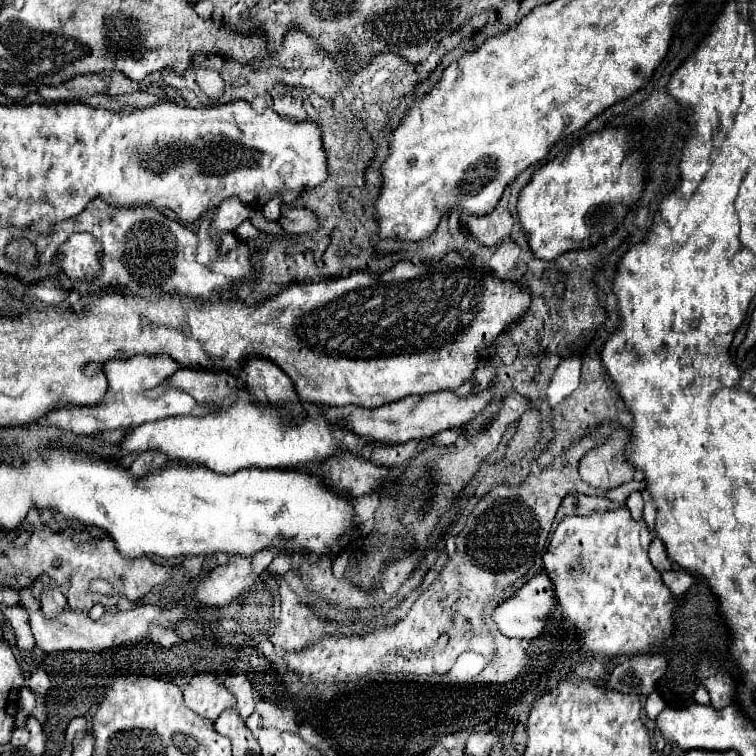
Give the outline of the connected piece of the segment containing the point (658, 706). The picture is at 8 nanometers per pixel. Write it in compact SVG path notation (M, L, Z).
M650 693L646 699L646 713L650 719L656 719L656 715L664 709L664 701L658 693Z

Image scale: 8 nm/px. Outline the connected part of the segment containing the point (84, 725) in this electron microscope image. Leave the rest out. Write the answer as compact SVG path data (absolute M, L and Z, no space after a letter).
M78 717L78 719L70 721L70 725L68 725L68 729L66 729L66 743L72 745L74 735L76 735L76 733L86 733L86 731L88 731L88 721L86 721L86 717Z

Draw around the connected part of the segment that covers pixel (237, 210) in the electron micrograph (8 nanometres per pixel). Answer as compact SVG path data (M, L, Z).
M226 199L214 217L214 231L212 233L222 233L222 231L234 231L240 223L250 219L254 207L248 207L246 203L240 203L240 199Z

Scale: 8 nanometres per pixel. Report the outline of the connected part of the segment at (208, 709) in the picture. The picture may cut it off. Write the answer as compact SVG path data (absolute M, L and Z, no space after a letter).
M196 675L184 689L184 703L196 715L216 721L224 709L234 707L234 695L222 687L222 683L214 675Z

